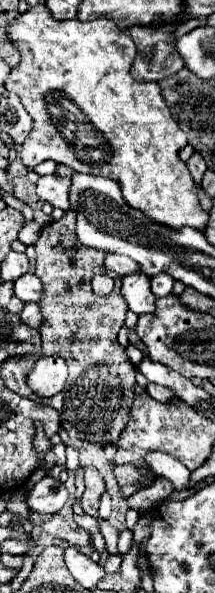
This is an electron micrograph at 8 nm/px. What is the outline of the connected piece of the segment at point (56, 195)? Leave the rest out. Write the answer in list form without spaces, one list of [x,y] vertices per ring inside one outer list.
[[[42,175],[36,183],[36,193],[42,201],[52,203],[54,207],[60,209],[68,209],[68,187],[70,187],[70,179],[60,177],[60,175]]]

